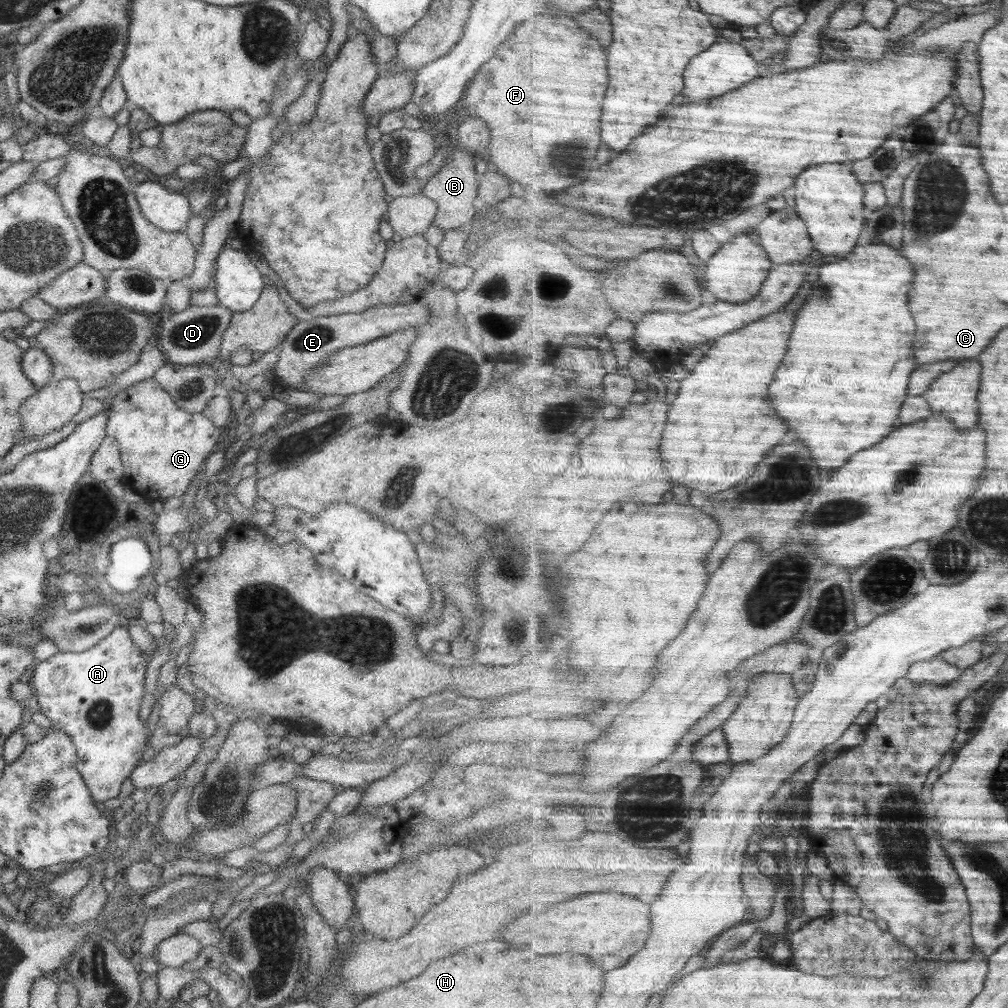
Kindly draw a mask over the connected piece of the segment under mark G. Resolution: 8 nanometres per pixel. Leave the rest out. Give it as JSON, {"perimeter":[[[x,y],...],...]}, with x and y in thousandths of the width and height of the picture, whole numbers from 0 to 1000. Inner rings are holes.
{"perimeter":[[[153,375],[127,383],[114,391],[109,401],[104,426],[119,441],[123,462],[119,476],[143,496],[181,493],[224,429],[212,423],[201,409],[188,411],[181,407]]]}

